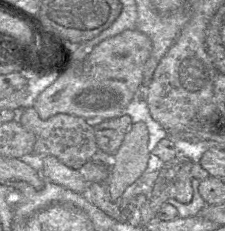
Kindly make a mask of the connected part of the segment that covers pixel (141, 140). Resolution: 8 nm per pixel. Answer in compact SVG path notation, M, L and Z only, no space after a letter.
M145 122L133 123L116 154L109 160L108 191L111 201L116 201L125 189L146 170L150 152L149 133Z

